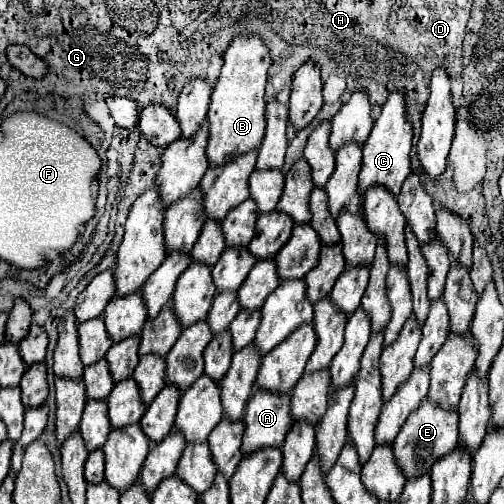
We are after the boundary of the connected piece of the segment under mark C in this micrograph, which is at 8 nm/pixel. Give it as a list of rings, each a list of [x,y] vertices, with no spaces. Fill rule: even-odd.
[[[395,91],[389,95],[387,103],[383,105],[381,115],[371,129],[371,135],[369,135],[367,143],[363,145],[363,163],[361,163],[359,189],[357,189],[361,195],[361,203],[363,203],[365,191],[375,185],[385,187],[393,195],[399,193],[403,181],[411,173],[411,163],[409,163],[411,139],[413,139],[413,133],[411,133],[411,123],[405,117],[405,99],[403,99],[401,91]]]

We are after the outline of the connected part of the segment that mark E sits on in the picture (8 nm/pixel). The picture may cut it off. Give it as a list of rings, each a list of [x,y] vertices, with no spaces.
[[[427,397],[423,399],[421,407],[415,413],[411,413],[411,417],[401,427],[397,439],[393,441],[395,463],[403,471],[407,481],[411,477],[421,477],[421,475],[429,473],[431,465],[439,457],[445,457],[447,453],[451,453],[457,447],[457,425],[459,425],[457,423],[457,413],[447,413],[447,411],[431,405],[427,401]]]

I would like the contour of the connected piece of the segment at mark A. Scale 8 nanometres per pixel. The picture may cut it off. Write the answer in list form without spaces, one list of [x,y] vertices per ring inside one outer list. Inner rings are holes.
[[[253,391],[253,395],[249,397],[247,403],[247,411],[243,417],[243,425],[245,425],[245,433],[243,433],[243,445],[241,451],[243,455],[267,449],[267,447],[281,447],[285,441],[287,431],[293,425],[293,419],[289,415],[289,395],[275,395],[275,393],[267,393],[267,391]]]

